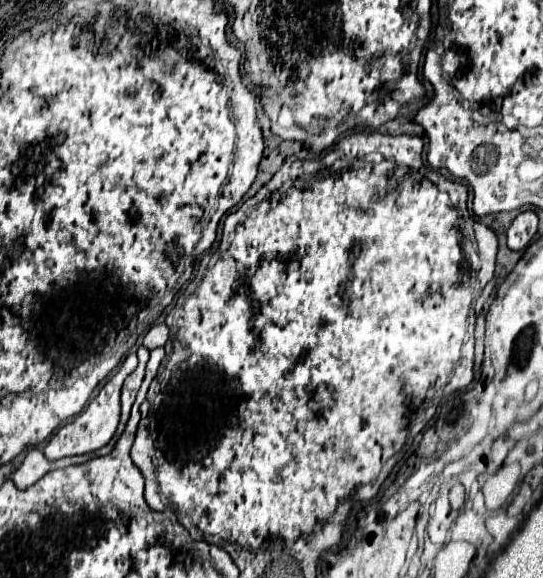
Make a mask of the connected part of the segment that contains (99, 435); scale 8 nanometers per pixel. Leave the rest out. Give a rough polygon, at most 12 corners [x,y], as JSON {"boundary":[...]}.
{"boundary":[[129,353],[95,399],[45,445],[49,461],[111,441],[121,387],[137,367]]}

